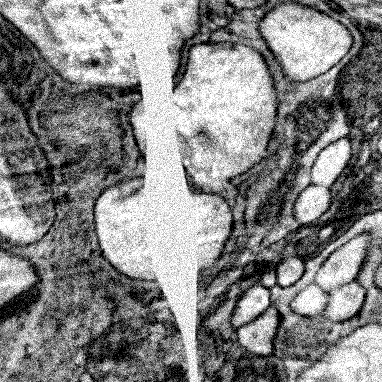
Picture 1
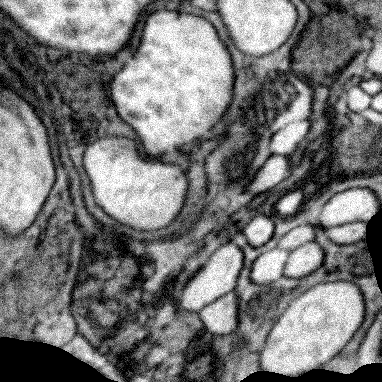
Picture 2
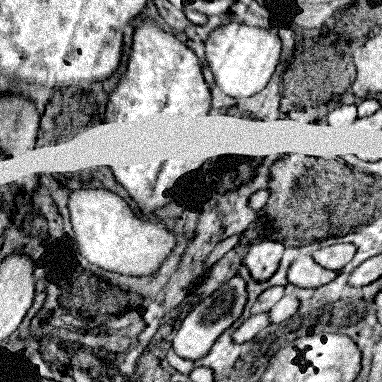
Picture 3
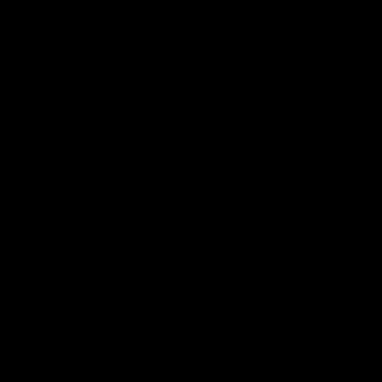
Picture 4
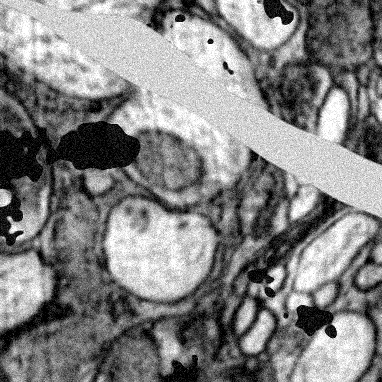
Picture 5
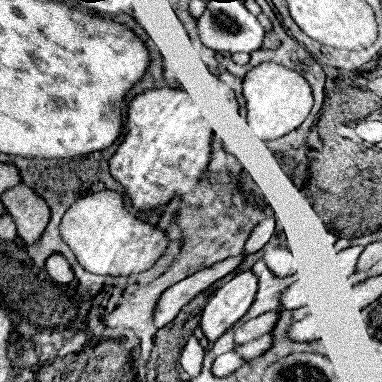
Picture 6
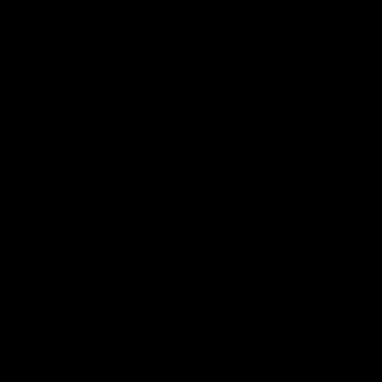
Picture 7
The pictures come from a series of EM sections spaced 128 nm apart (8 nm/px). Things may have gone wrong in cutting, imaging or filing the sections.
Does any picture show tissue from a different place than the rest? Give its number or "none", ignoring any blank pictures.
none

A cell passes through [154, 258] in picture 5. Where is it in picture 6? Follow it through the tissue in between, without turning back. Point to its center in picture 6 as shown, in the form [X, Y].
[98, 228]

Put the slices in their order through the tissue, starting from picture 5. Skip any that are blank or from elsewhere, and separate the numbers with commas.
5, 1, 2, 3, 6

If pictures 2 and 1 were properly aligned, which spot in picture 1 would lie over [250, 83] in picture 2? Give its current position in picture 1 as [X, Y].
[280, 116]

